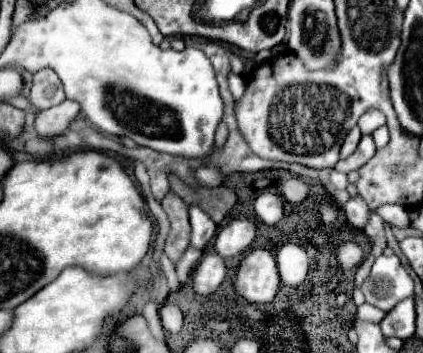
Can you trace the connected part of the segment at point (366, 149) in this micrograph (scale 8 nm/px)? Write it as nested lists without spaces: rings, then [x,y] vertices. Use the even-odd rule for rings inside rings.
[[[362,135],[358,149],[356,149],[348,159],[338,161],[338,165],[336,165],[336,167],[338,167],[338,171],[342,171],[342,173],[356,171],[356,169],[360,169],[360,165],[362,165],[362,163],[366,163],[374,153],[376,153],[376,145],[374,145],[372,135]]]

